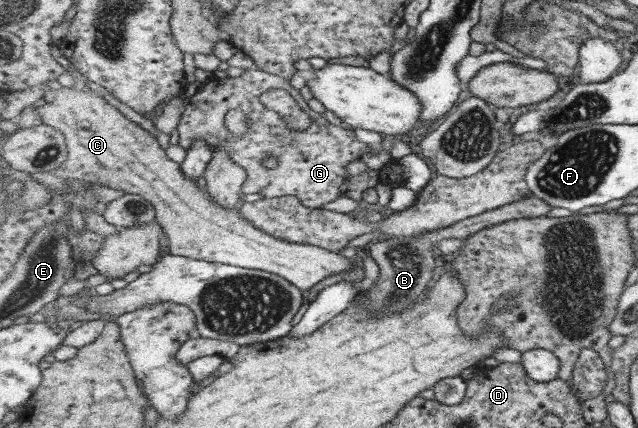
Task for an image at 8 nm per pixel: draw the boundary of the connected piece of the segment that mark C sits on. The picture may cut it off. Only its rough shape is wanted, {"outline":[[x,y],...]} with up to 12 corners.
{"outline":[[45,88],[53,176],[142,195],[169,252],[301,291],[359,259],[282,241],[184,177],[89,88]]}

